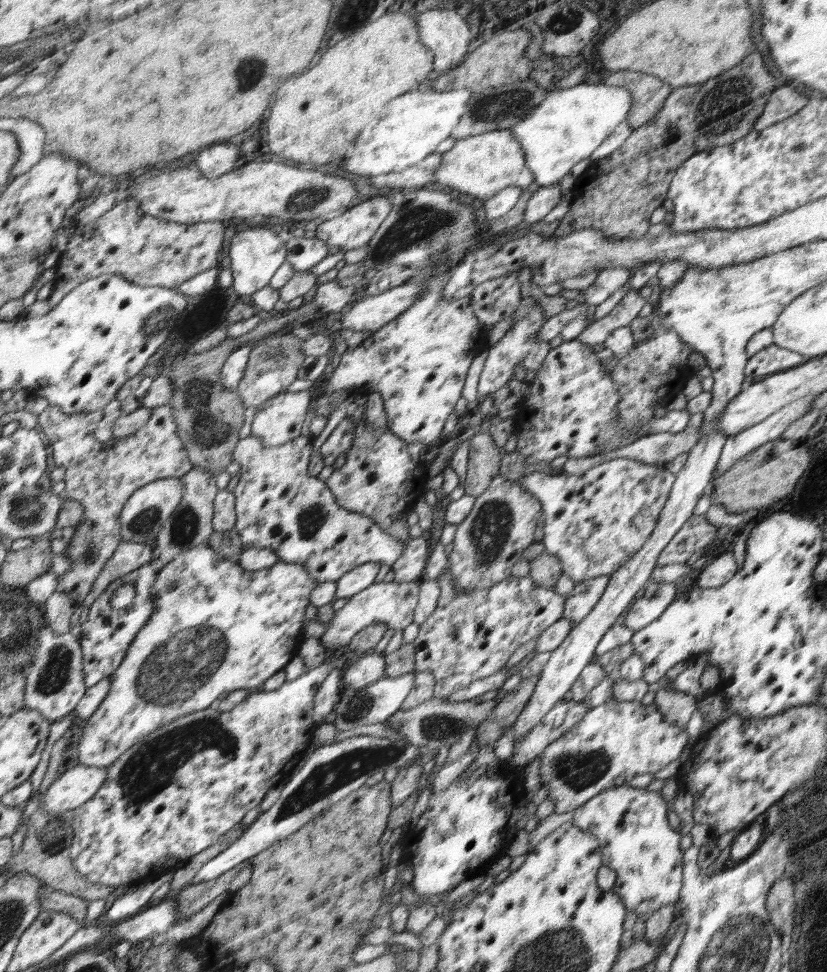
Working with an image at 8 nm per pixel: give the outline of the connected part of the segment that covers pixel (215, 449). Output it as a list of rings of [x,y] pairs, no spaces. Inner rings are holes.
[[[288,311],[278,318],[263,320],[262,323],[256,325],[254,330],[238,338],[230,337],[212,350],[194,355],[193,358],[182,355],[177,363],[173,363],[174,372],[170,378],[177,391],[169,404],[175,410],[178,434],[186,445],[186,449],[190,451],[190,460],[195,465],[209,470],[216,477],[218,474],[226,472],[228,465],[235,461],[234,452],[236,452],[240,442],[238,431],[242,428],[242,415],[246,409],[238,389],[230,390],[225,387],[223,368],[233,352],[238,350],[238,347],[248,344],[254,345],[268,335],[286,328],[286,326],[292,328]]]

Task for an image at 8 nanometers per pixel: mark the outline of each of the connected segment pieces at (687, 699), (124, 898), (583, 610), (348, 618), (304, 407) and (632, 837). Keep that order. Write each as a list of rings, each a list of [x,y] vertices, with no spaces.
[[[662,687],[656,693],[653,704],[665,714],[669,723],[681,724],[682,727],[686,726],[692,712],[696,710],[696,698],[692,694],[666,690]]]
[[[175,872],[164,874],[160,878],[150,880],[141,889],[138,888],[136,891],[120,894],[106,914],[110,912],[110,920],[116,920],[116,922],[125,921],[136,915],[148,904],[151,896],[163,883],[174,879],[174,874]]]
[[[599,576],[596,579],[588,579],[575,583],[572,591],[565,596],[565,608],[563,616],[571,620],[573,626],[586,619],[589,612],[597,606],[601,596],[605,594],[609,584],[609,576]]]
[[[420,577],[419,580],[406,583],[394,581],[372,583],[357,595],[350,597],[346,604],[334,613],[319,641],[322,641],[326,650],[344,649],[358,632],[365,631],[366,627],[374,623],[386,623],[390,629],[404,631],[404,628],[413,622],[414,611],[420,602],[421,583]]]
[[[307,389],[299,392],[280,393],[275,400],[268,400],[258,408],[254,420],[252,420],[251,436],[261,436],[266,447],[278,447],[294,440],[301,435],[306,412],[309,410],[312,399],[313,393]]]
[[[628,783],[602,791],[573,811],[572,822],[600,841],[604,866],[617,875],[611,891],[636,913],[638,922],[646,922],[654,912],[680,899],[682,857],[680,834],[668,826],[668,806],[658,791],[632,788]]]

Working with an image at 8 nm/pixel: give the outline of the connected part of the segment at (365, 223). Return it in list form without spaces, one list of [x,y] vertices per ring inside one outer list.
[[[384,196],[366,200],[340,216],[314,224],[315,238],[344,252],[366,246],[377,235],[392,209],[393,205]]]

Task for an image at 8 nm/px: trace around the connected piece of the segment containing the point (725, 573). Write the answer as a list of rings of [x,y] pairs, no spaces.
[[[732,552],[720,554],[718,558],[710,558],[710,563],[700,571],[696,579],[696,586],[701,589],[717,589],[727,583],[738,570],[736,560],[732,558]]]

